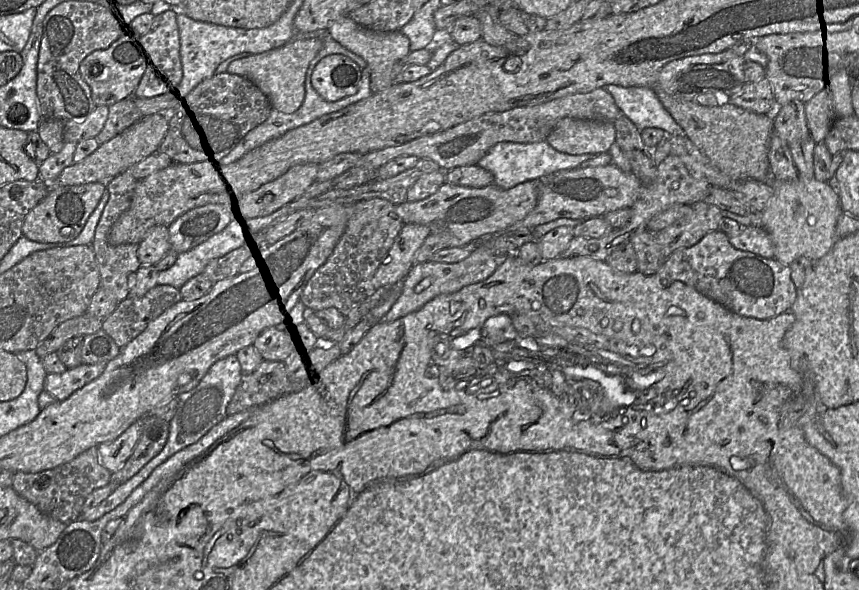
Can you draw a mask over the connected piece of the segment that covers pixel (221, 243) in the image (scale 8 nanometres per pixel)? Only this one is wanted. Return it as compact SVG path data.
M231 218L226 227L187 252L177 254L175 263L158 272L157 285L180 289L192 277L202 274L206 265L238 249L247 234L247 224Z

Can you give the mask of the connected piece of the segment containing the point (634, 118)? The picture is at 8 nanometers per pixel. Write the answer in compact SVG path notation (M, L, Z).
M607 85L602 88L610 93L621 112L640 132L645 128L659 128L665 132L666 137L683 134L681 127L668 113L662 109L651 89L638 86L624 88L617 85Z

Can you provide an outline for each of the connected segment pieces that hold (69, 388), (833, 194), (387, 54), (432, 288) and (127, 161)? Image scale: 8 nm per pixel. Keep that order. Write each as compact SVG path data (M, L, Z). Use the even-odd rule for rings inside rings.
M81 364L74 368L67 368L60 374L47 374L44 390L54 396L57 401L63 401L75 391L98 378L104 371L106 364Z
M771 176L769 182L773 188L773 195L765 208L758 214L759 225L771 236L775 257L783 265L790 265L799 257L806 257L816 262L823 257L838 239L836 225L843 213L838 191L832 182L822 182L815 178L793 181L774 181Z
M349 16L334 22L328 33L331 38L350 50L353 54L360 56L369 68L371 90L379 93L393 85L398 76L398 63L402 63L411 52L410 40L401 30L393 32L378 32L361 26Z
M478 246L468 257L455 263L417 262L400 283L399 297L384 320L393 321L421 309L426 303L442 294L455 293L463 287L483 281L504 262L506 255Z
M163 114L142 117L120 134L101 144L82 161L66 167L51 186L74 186L88 183L107 184L118 174L125 172L130 166L154 154L167 131L167 119Z

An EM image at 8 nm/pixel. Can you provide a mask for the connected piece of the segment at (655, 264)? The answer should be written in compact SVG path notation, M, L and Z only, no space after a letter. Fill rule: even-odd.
M645 230L635 235L630 243L636 254L637 270L644 275L656 274L666 258L654 233Z

